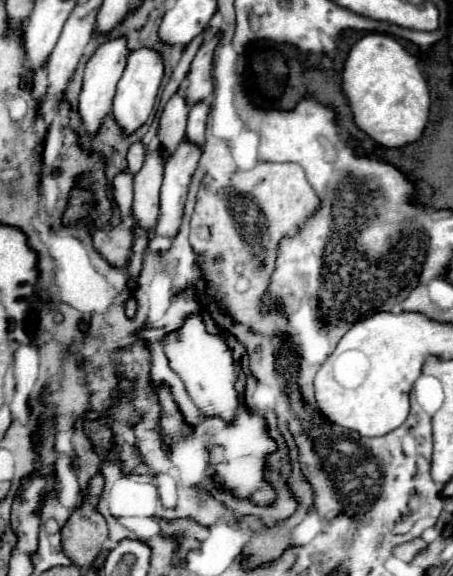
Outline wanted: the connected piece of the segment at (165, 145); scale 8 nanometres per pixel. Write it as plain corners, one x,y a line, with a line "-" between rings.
174,94
162,116
160,116
160,124
158,124
158,138
160,138
160,152
164,158
170,158
178,144
184,140
184,130
186,130
186,118
188,118
188,106
184,102
184,98
180,94

